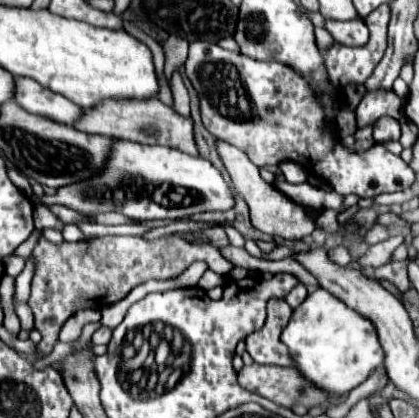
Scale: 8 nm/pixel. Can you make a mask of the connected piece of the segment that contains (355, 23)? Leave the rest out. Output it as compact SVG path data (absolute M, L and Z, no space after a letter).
M354 18L354 20L326 20L326 30L332 34L332 38L340 44L350 44L350 46L362 46L368 40L368 28L364 20Z

